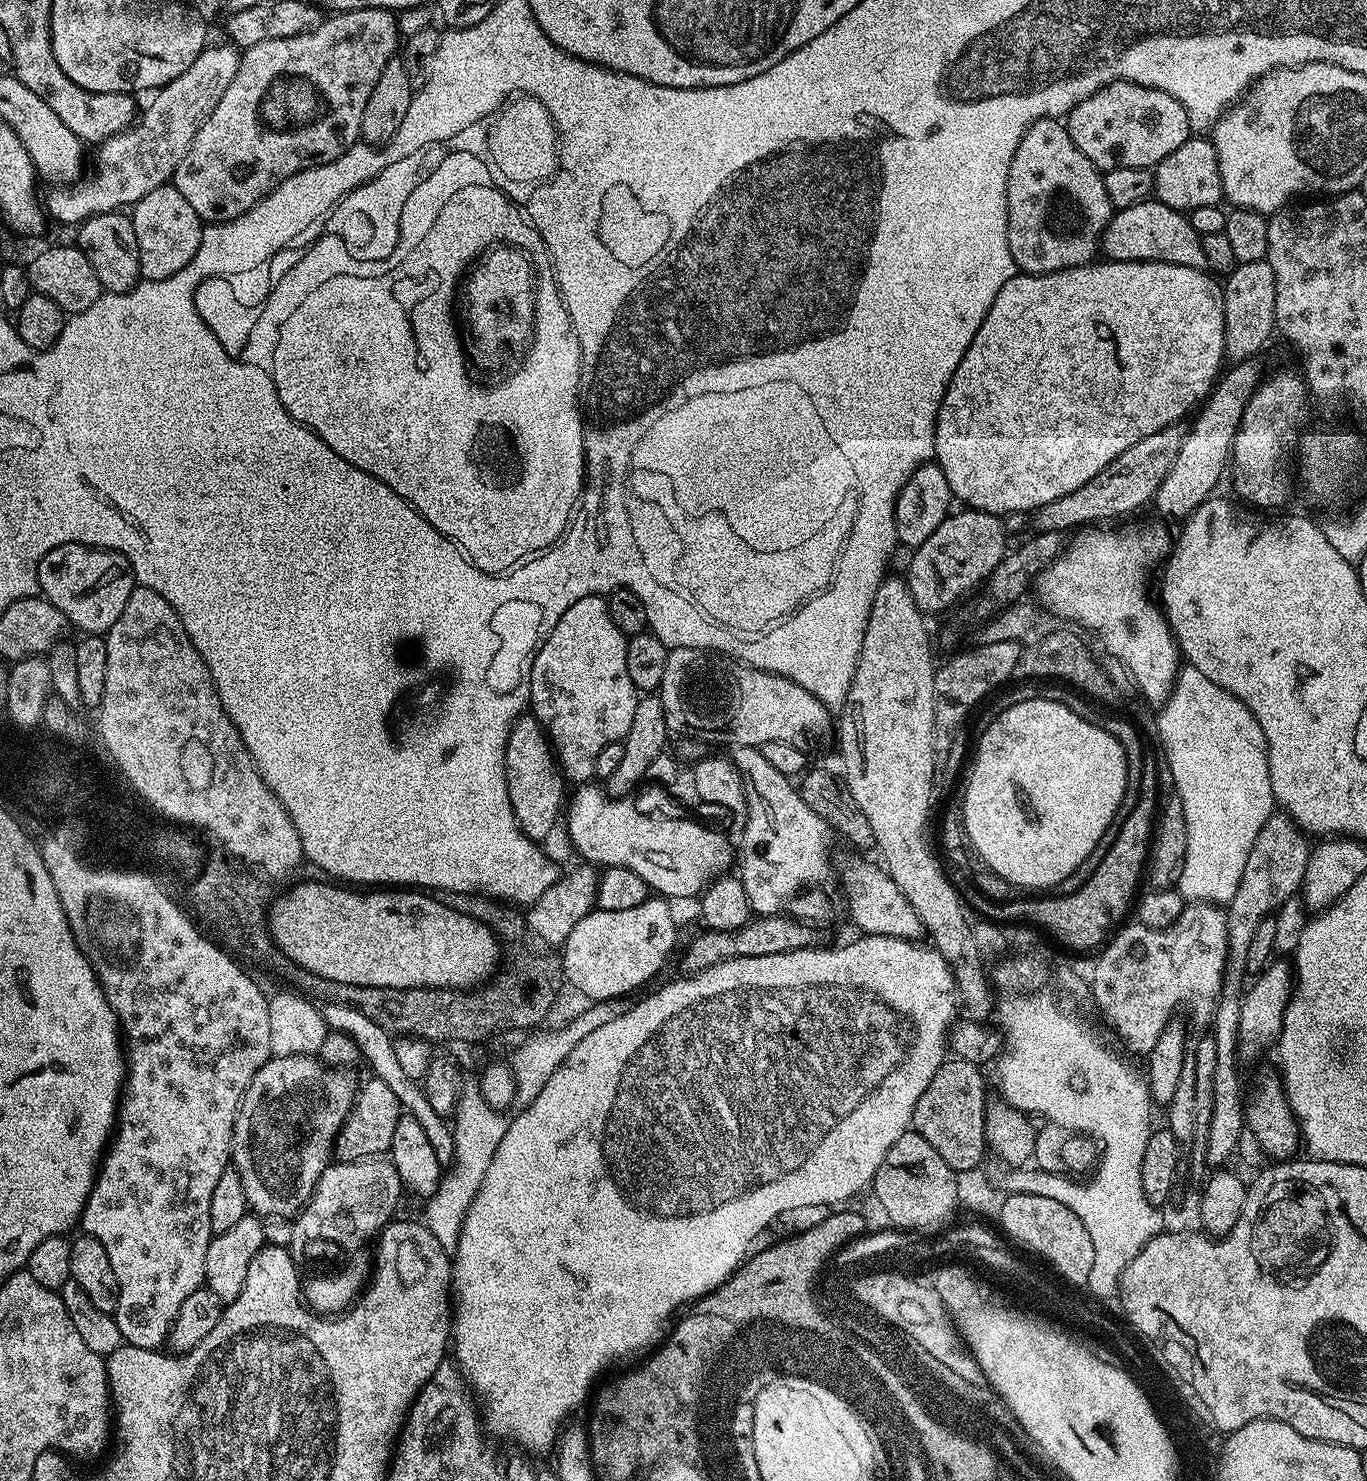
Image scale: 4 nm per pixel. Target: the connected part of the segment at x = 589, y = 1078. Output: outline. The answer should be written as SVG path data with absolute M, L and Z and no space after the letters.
M861 935L859 939L852 940L849 944L842 945L841 948L813 946L799 948L786 954L766 954L766 958L734 958L680 978L684 980L672 981L668 986L646 997L645 1000L638 1001L633 1008L628 1008L625 1012L623 1009L613 1020L606 1022L606 1026L598 1026L598 1030L586 1034L586 1038L582 1038L582 1042L578 1042L578 1046L570 1050L566 1062L562 1062L562 1066L558 1066L558 1070L550 1074L550 1082L542 1086L538 1098L534 1098L534 1102L526 1105L521 1116L511 1117L502 1142L498 1142L498 1150L494 1150L490 1170L486 1170L486 1178L476 1191L475 1198L470 1202L452 1260L451 1295L454 1297L454 1319L451 1339L454 1341L454 1352L456 1348L454 1360L460 1371L463 1372L464 1379L468 1381L482 1409L483 1427L491 1435L493 1432L496 1436L505 1436L506 1439L513 1440L514 1443L521 1444L524 1448L533 1448L536 1452L542 1451L543 1448L555 1449L562 1425L569 1419L567 1416L587 1398L588 1391L590 1391L590 1396L593 1391L592 1383L607 1368L612 1368L615 1364L622 1363L623 1360L632 1360L639 1352L647 1353L655 1349L665 1335L664 1323L668 1319L669 1321L673 1319L672 1311L682 1307L683 1304L690 1303L691 1305L699 1301L707 1292L708 1295L715 1293L721 1284L725 1284L733 1272L744 1263L753 1247L751 1244L759 1238L763 1228L770 1227L783 1212L796 1212L799 1208L824 1208L827 1204L843 1205L845 1203L843 1200L858 1195L863 1188L865 1191L871 1185L878 1166L882 1166L882 1158L886 1158L886 1150L890 1150L890 1146L894 1146L894 1142L898 1142L898 1138L902 1138L902 1134L909 1131L914 1106L918 1106L918 1098L922 1098L926 1086L930 1086L930 1078L934 1078L934 1074L938 1074L938 1070L944 1065L946 1059L944 1048L946 1052L950 1044L950 1029L957 1019L955 1016L956 1008L958 1012L958 996L956 979L952 976L951 967L944 955L937 952L935 948L931 946L923 948L923 943L899 940L889 936Z

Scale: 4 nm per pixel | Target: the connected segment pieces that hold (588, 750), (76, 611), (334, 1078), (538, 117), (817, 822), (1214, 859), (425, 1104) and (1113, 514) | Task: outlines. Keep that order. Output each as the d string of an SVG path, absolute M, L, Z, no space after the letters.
M587 596L578 598L562 618L558 618L558 626L550 630L546 642L538 650L534 658L534 666L530 674L530 694L528 703L531 715L544 727L548 739L555 751L560 771L565 781L580 786L596 776L594 762L598 762L598 754L602 746L610 746L610 742L621 742L630 730L630 722L634 722L634 710L638 693L634 682L630 682L630 673L626 667L626 646L628 636L616 625L612 612L608 609L604 596Z
M77 543L63 544L45 554L36 571L36 584L43 599L58 606L58 610L62 610L69 625L73 629L81 628L79 631L84 634L106 634L110 630L110 626L114 626L114 622L118 622L118 618L126 606L126 598L130 598L133 588L137 587L130 562L120 552Z
M312 1054L273 1056L254 1074L232 1131L231 1167L242 1178L246 1202L257 1217L295 1217L334 1160L334 1145L358 1091L348 1074L330 1070Z
M524 100L524 104L512 104L500 120L492 120L492 124L484 124L484 128L468 128L460 140L452 140L452 148L436 148L440 150L440 160L436 166L432 166L426 174L416 176L424 180L432 180L436 176L438 168L448 156L454 154L468 154L476 162L446 162L444 166L468 166L468 164L482 164L484 176L488 178L488 172L498 172L498 178L508 176L508 172L524 172L526 176L526 188L532 188L536 180L544 180L548 172L552 172L552 164L556 164L556 148L552 144L552 124L548 124L548 116L544 116L544 108L540 104L532 104L532 100Z
M741 744L735 745L731 749L730 752L730 758L736 763L738 766L738 770L743 774L744 776L744 793L748 796L748 826L746 829L746 834L741 835L739 837L740 840L740 848L738 844L738 868L740 864L740 869L738 869L738 875L740 878L740 881L742 882L742 886L746 890L746 898L748 899L748 906L749 909L753 913L755 913L756 916L790 916L793 920L799 920L806 924L811 924L813 926L821 926L820 924L824 924L827 922L828 919L832 916L832 891L837 891L838 888L838 876L837 873L834 871L834 864L832 868L832 840L834 841L833 833L830 831L828 824L822 819L818 818L818 814L814 814L814 810L810 810L810 806L806 806L806 802L802 802L802 798L800 797L800 790L799 787L789 777L783 776L782 774L778 774L778 770L774 770L774 766L770 766L770 762L766 762L766 758L762 758L762 754L760 753L759 748L751 748L750 746L742 746Z
M1191 666L1181 667L1176 685L1168 695L1168 701L1159 709L1156 728L1160 731L1160 744L1168 759L1168 772L1176 783L1175 795L1182 802L1186 814L1186 866L1182 866L1182 878L1178 891L1185 901L1226 906L1242 882L1242 870L1246 870L1246 857L1258 830L1269 820L1274 811L1268 743L1262 734L1262 726L1250 714L1250 710L1234 694L1222 690L1202 670Z
M325 1003L322 1011L325 1025L331 1031L346 1034L354 1041L361 1057L365 1061L368 1059L368 1064L372 1067L371 1075L375 1079L386 1082L386 1086L390 1086L391 1092L394 1093L394 1098L398 1098L401 1109L421 1124L426 1138L429 1139L430 1146L434 1149L434 1154L437 1155L440 1166L442 1168L451 1167L455 1160L451 1125L445 1117L434 1111L432 1097L422 1087L421 1081L410 1078L410 1074L406 1074L406 1070L402 1070L402 1066L398 1063L398 1054L393 1037L386 1030L382 1030L382 1026L378 1026L378 1022L366 1018L366 1014L362 1014L345 1004Z
M1183 423L1171 424L1166 426L1162 430L1156 430L1154 434L1148 434L1146 438L1142 438L1142 442L1134 442L1134 446L1130 446L1130 450L1122 450L1122 454L1118 454L1118 458L1114 458L1114 462L1107 464L1103 470L1098 474L1094 474L1094 478L1090 478L1090 482L1085 482L1083 486L1078 486L1078 490L1070 490L1070 494L1062 494L1062 498L1054 498L1054 502L1046 502L1046 506L1036 509L1034 513L1034 519L1036 519L1036 526L1034 526L1036 532L1062 532L1065 534L1071 533L1071 528L1076 528L1079 524L1098 524L1094 526L1100 526L1103 520L1116 520L1119 516L1128 516L1131 512L1139 510L1143 504L1151 505L1156 499L1156 492L1162 486L1162 482L1166 478L1166 474L1170 474L1170 466L1174 466L1175 460L1178 459L1178 454L1182 450L1182 442L1184 441L1184 434L1186 428Z

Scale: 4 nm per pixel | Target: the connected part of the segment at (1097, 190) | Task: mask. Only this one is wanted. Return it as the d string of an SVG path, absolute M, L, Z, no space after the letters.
M1056 118L1034 121L1026 130L1026 134L1022 134L1022 138L1018 142L1018 150L1014 150L1014 158L1010 162L1010 174L1008 175L1008 245L1017 269L1021 273L1030 276L1041 276L1047 272L1057 272L1058 270L1077 268L1083 264L1093 263L1101 251L1102 237L1113 215L1114 209L1110 198L1106 194L1106 186L1104 185L1101 169L1096 168L1094 162L1090 162L1090 158L1086 158L1086 154L1082 154L1082 150L1078 150L1078 146L1074 146L1067 127Z

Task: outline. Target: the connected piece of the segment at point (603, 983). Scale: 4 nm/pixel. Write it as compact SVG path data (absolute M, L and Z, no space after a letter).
M650 898L642 906L630 910L593 910L570 930L562 945L564 979L573 984L588 1002L616 1002L619 996L628 996L635 988L652 980L664 968L672 947L676 944L676 920L672 917L673 905L664 898Z

